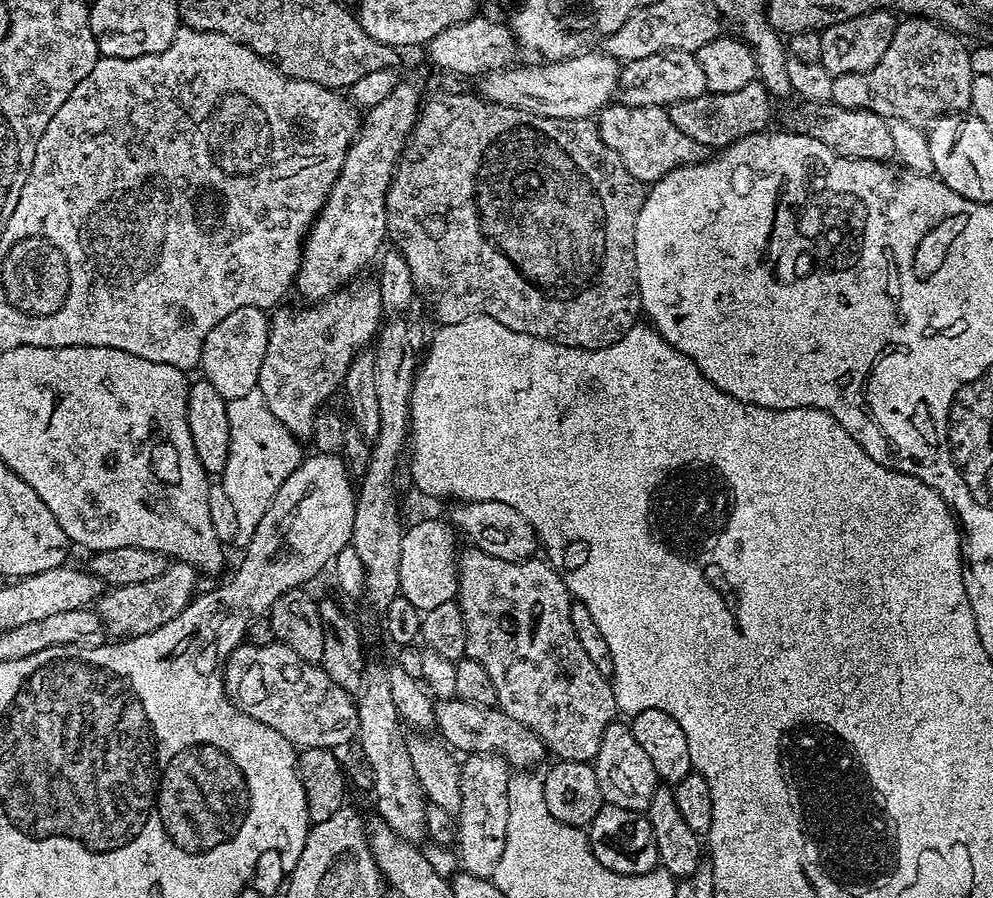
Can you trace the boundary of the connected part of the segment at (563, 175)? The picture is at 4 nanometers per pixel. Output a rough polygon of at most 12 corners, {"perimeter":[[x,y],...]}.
{"perimeter":[[423,101],[388,232],[441,325],[593,352],[645,185],[591,119]]}

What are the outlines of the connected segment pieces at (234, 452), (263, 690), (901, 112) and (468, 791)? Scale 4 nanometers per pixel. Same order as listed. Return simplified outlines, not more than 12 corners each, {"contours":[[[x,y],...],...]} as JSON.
{"contours":[[[259,387],[228,401],[222,483],[250,542],[301,441]],[[241,643],[224,693],[297,749],[357,739],[353,693],[285,644]],[[901,19],[874,70],[831,103],[892,120],[963,113],[973,75],[957,33]],[[461,763],[456,849],[463,871],[490,878],[509,826],[508,764]]]}

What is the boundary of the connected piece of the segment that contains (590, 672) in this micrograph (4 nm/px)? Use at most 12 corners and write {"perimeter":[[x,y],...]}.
{"perimeter":[[458,556],[465,653],[557,761],[618,716],[564,577]]}

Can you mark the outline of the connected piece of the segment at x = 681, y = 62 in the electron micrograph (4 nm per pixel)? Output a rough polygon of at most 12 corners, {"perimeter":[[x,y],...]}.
{"perimeter":[[695,52],[627,61],[618,100],[667,109],[707,91]]}

